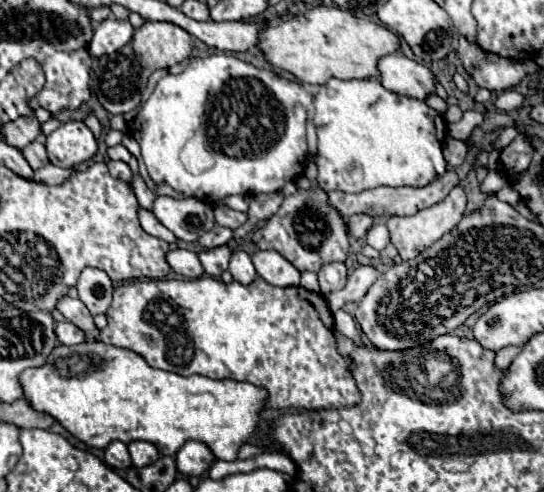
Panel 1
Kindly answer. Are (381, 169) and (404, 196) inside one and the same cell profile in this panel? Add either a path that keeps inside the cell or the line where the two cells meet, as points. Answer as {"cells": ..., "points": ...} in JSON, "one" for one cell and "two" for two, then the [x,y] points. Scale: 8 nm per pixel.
{"cells":"two","points":[[364,191],[376,189],[377,187],[382,186],[389,186],[394,188],[404,186],[425,187],[425,185],[429,185],[429,183]]}

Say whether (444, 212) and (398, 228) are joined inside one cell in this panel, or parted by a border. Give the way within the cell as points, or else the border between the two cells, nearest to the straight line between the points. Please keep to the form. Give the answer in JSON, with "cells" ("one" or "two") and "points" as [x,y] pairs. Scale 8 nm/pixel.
{"cells":"one","points":[[421,229]]}

